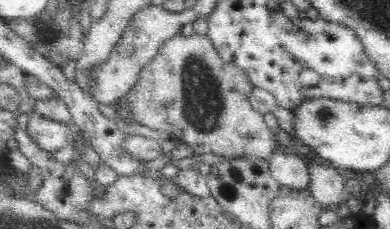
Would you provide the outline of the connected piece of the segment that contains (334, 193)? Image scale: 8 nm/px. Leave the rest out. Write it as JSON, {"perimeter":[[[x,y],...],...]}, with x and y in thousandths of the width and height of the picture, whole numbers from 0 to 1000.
{"perimeter":[[[808,690],[782,699],[795,764],[792,825],[821,900],[882,882],[885,782],[874,747]]]}

